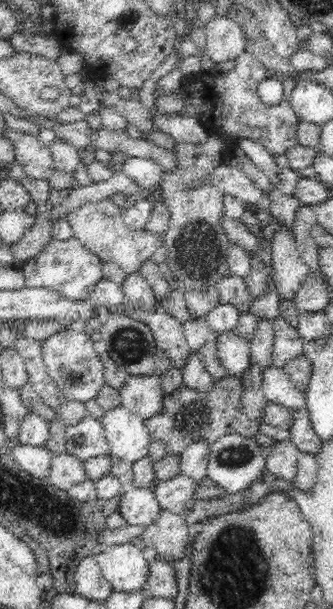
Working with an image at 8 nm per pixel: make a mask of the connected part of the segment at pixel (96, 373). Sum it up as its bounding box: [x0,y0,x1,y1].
[42,327,106,403]

